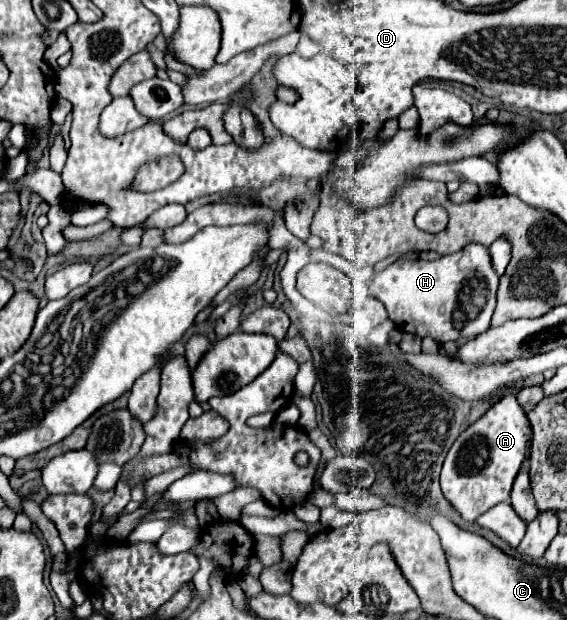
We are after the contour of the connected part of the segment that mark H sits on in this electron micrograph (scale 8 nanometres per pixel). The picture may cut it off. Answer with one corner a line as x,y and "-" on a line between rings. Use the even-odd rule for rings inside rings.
468,243
460,253
442,255
436,261
422,261
422,259
406,259
396,261
388,265
384,271
374,275
374,279
368,285
370,295
380,299
390,315
390,319
396,323
398,329
416,333
418,337
432,337
438,343
446,341
464,341
472,339
480,333
484,333
490,327
490,317
494,313
496,305
496,289
498,289
498,273
494,271
492,257
486,245
480,243
-
480,277
486,281
488,287
488,303
474,319
458,321
458,293
462,289
462,281

